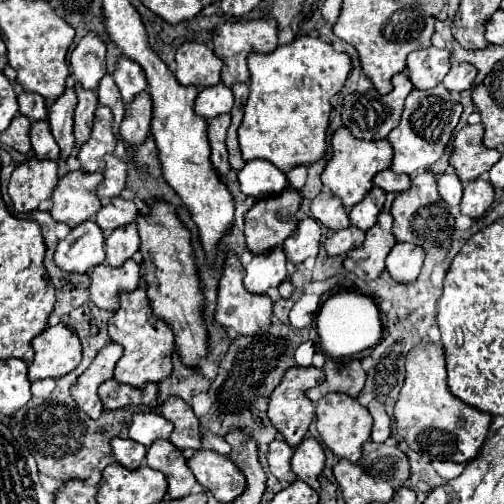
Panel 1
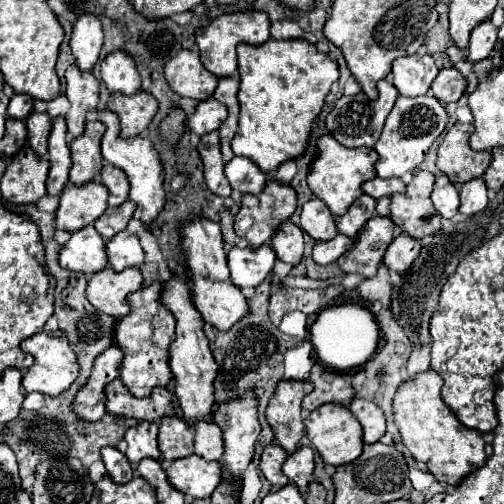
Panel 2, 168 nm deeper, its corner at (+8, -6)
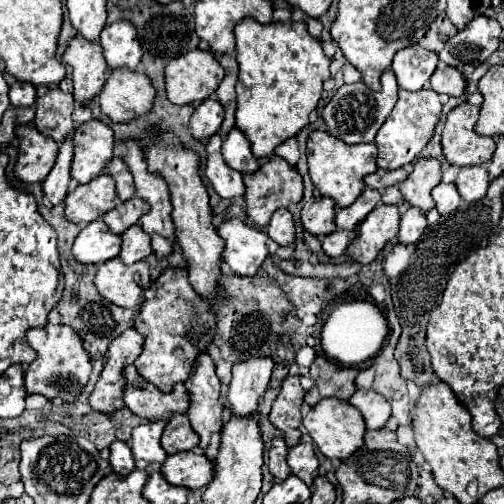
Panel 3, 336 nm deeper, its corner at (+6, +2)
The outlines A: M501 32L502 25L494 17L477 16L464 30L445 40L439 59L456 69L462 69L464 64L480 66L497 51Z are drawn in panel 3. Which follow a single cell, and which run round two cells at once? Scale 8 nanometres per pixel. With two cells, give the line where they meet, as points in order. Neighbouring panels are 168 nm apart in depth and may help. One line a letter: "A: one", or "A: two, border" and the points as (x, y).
A: one

